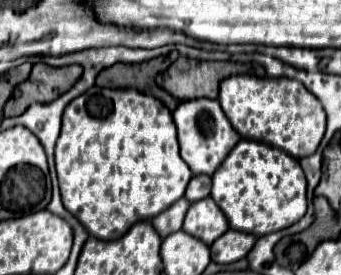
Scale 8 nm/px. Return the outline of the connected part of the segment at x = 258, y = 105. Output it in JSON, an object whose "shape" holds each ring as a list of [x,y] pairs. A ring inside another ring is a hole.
{"shape":[[[233,75],[221,81],[217,101],[221,103],[221,109],[225,111],[233,129],[243,139],[277,145],[295,159],[313,155],[325,133],[325,111],[321,101],[317,101],[317,97],[313,97],[313,93],[309,93],[305,85],[295,79]]]}

